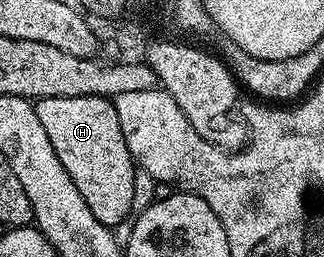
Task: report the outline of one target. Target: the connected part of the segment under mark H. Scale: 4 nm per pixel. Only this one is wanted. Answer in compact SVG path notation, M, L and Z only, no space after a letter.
M42 97L35 106L58 159L62 159L62 167L66 167L66 175L74 179L74 187L86 199L86 207L94 211L94 219L109 227L129 220L138 165L129 153L124 153L124 141L120 141L124 128L118 115L112 117L115 104L106 97Z

